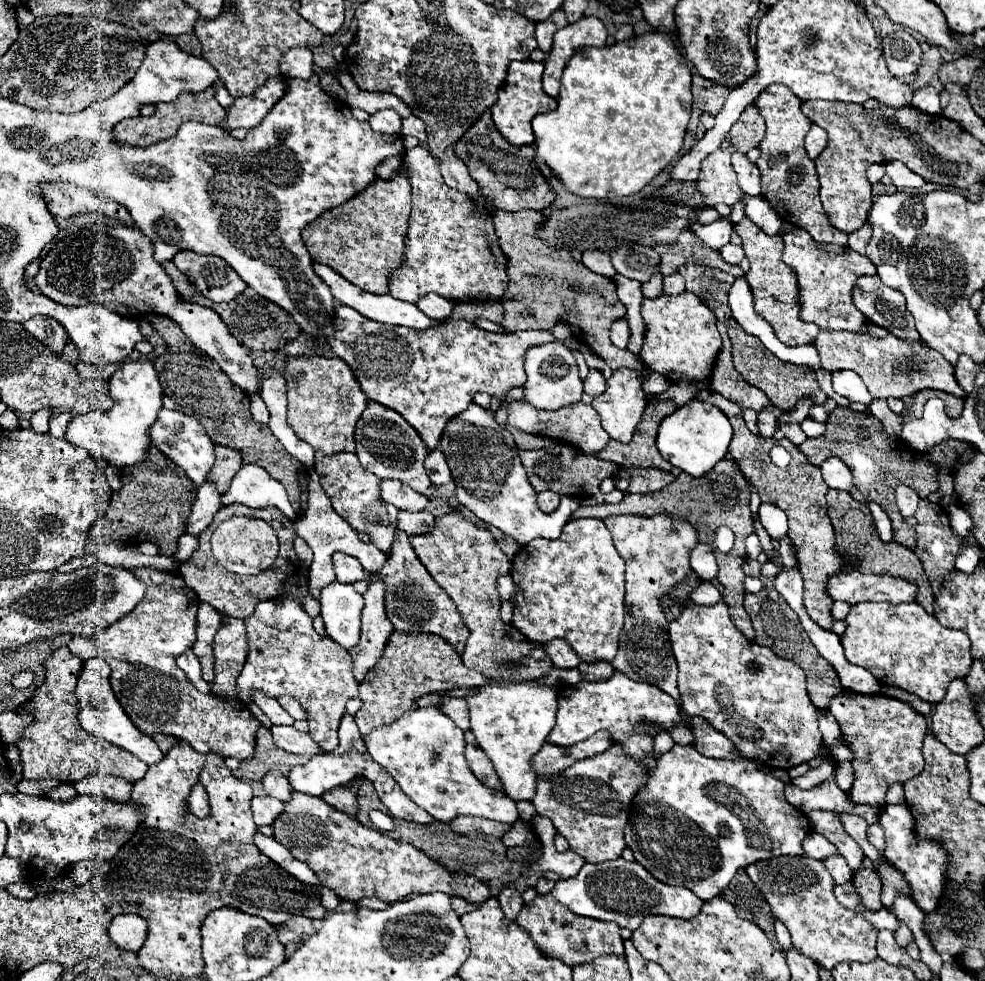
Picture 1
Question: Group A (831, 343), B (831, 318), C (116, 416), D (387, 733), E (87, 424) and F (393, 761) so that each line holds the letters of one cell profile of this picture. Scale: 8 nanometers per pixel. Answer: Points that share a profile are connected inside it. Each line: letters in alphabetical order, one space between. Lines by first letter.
A
B
C E
D F

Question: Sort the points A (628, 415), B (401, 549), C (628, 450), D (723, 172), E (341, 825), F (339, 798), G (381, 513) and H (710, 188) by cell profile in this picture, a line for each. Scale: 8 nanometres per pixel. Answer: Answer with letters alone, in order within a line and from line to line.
A
B
C
D H
E
F
G

